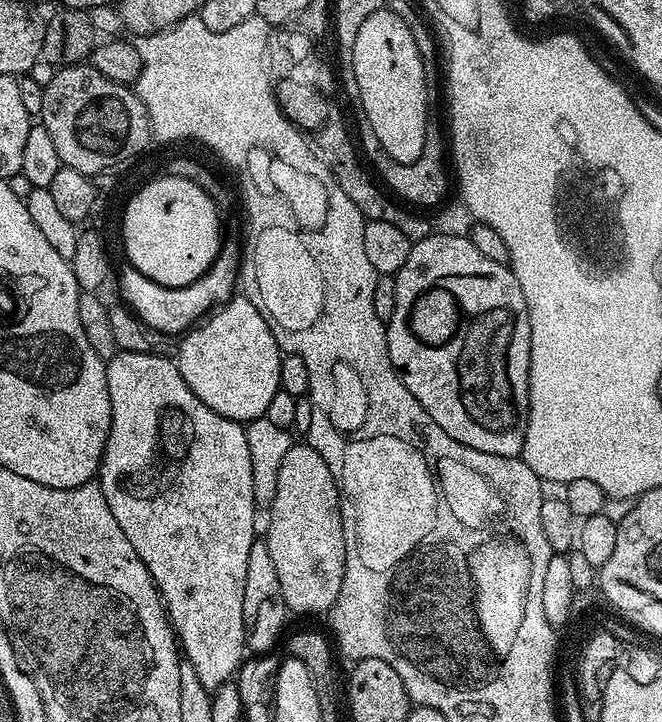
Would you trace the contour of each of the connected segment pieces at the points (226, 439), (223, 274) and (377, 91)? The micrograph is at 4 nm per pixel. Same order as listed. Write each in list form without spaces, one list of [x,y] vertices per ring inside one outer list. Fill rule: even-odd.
[[[117,351],[111,360],[107,361],[108,369],[106,370],[106,386],[110,390],[110,410],[112,411],[112,421],[110,422],[110,434],[106,438],[106,450],[100,459],[100,470],[98,473],[98,483],[102,494],[106,494],[106,506],[110,506],[110,514],[114,514],[118,526],[122,526],[122,534],[126,534],[126,538],[130,542],[130,546],[134,546],[134,550],[138,554],[138,558],[146,566],[146,570],[150,570],[152,580],[156,583],[156,588],[160,592],[160,599],[164,601],[164,607],[168,613],[168,623],[172,625],[173,632],[176,633],[179,651],[183,657],[190,661],[194,666],[194,670],[198,673],[198,679],[202,682],[202,686],[209,690],[214,690],[218,686],[229,683],[240,671],[240,665],[246,659],[246,645],[244,643],[244,619],[242,618],[242,594],[246,594],[246,561],[250,559],[250,546],[258,539],[256,532],[256,515],[258,509],[256,507],[256,499],[254,498],[254,469],[250,467],[250,446],[246,446],[246,434],[244,433],[245,425],[238,420],[230,418],[222,418],[222,414],[218,414],[214,410],[210,410],[210,406],[206,406],[206,402],[202,402],[202,398],[198,398],[194,394],[194,390],[190,390],[190,386],[186,386],[186,382],[180,373],[180,367],[176,365],[175,359],[166,356],[155,356],[154,354],[134,354],[133,352]]]
[[[239,235],[230,238],[228,242],[220,242],[218,252],[214,253],[211,261],[204,264],[202,273],[193,281],[146,282],[142,276],[138,276],[134,270],[121,263],[118,274],[120,288],[124,291],[123,303],[136,313],[139,320],[146,322],[146,326],[154,330],[162,330],[169,334],[187,333],[197,321],[207,317],[213,309],[223,305],[233,295],[232,287],[237,287],[241,263],[242,240]]]
[[[379,8],[358,29],[358,38],[354,38],[354,46],[350,53],[352,59],[352,76],[356,79],[356,92],[360,95],[362,119],[370,122],[370,130],[377,144],[388,160],[399,164],[413,164],[420,160],[422,150],[426,146],[426,130],[430,127],[428,120],[428,80],[424,77],[426,65],[418,54],[418,46],[414,42],[414,34],[398,14],[389,8]]]

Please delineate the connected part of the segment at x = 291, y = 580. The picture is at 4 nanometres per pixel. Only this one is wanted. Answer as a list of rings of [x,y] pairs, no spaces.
[[[293,442],[290,450],[286,450],[286,454],[282,458],[282,467],[278,470],[278,490],[274,494],[274,502],[272,503],[268,516],[268,536],[266,535],[266,543],[270,550],[270,558],[274,561],[274,567],[278,574],[278,582],[282,586],[282,598],[286,598],[286,606],[289,613],[296,612],[324,612],[327,613],[338,598],[338,594],[342,590],[342,578],[346,574],[346,538],[344,537],[344,519],[340,513],[340,486],[336,478],[333,465],[328,465],[327,455],[324,452],[314,450],[314,446],[307,442]]]

